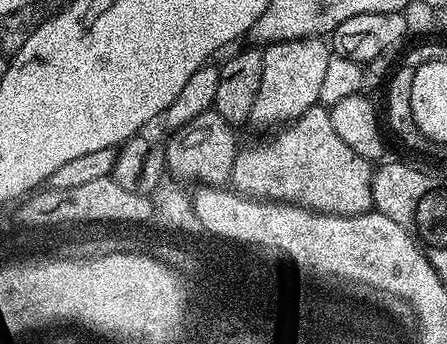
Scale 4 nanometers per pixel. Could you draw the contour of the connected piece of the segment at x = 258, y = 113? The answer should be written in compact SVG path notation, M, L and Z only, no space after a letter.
M311 36L269 44L263 55L261 86L251 114L253 121L280 126L296 120L308 108L317 107L330 55L329 45L323 39Z

